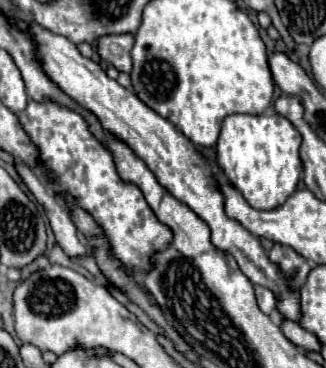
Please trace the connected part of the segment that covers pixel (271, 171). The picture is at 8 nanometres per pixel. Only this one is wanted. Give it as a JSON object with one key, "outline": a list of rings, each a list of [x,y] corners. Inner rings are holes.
{"outline":[[[230,114],[222,122],[216,144],[218,166],[252,208],[272,210],[284,204],[298,186],[302,174],[300,144],[300,132],[280,114]]]}

